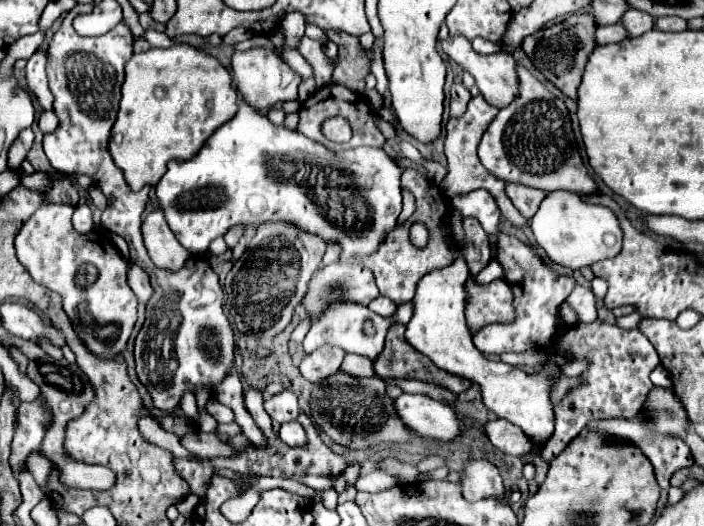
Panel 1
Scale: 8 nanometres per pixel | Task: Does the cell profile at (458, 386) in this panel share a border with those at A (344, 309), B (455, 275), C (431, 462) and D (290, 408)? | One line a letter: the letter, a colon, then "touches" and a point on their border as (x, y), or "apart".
A: touches (385, 336)
B: touches (431, 360)
C: apart
D: apart

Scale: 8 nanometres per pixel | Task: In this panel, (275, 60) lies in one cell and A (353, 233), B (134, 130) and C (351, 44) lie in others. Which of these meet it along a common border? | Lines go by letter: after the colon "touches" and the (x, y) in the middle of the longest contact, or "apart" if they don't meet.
A: touches (249, 104)
B: touches (234, 84)
C: apart

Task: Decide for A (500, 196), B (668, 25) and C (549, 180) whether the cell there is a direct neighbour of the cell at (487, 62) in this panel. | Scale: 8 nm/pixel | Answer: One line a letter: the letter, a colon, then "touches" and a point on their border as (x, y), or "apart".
A: touches (488, 101)
B: apart
C: touches (517, 89)

